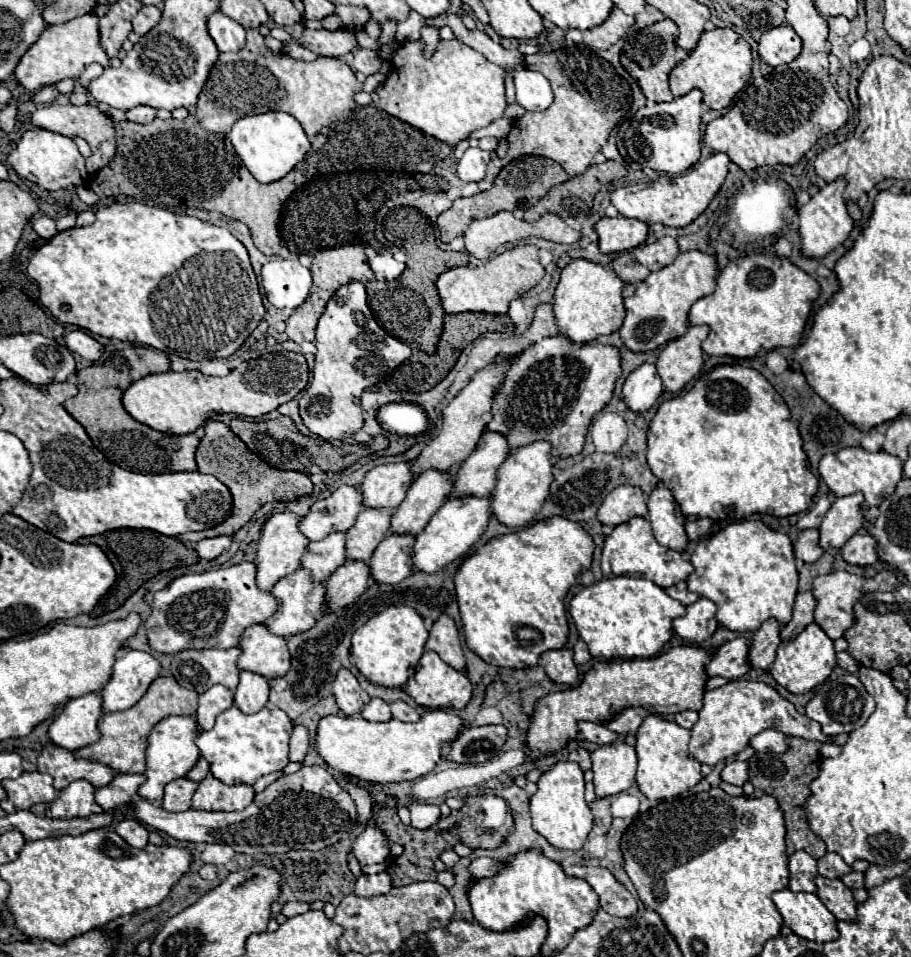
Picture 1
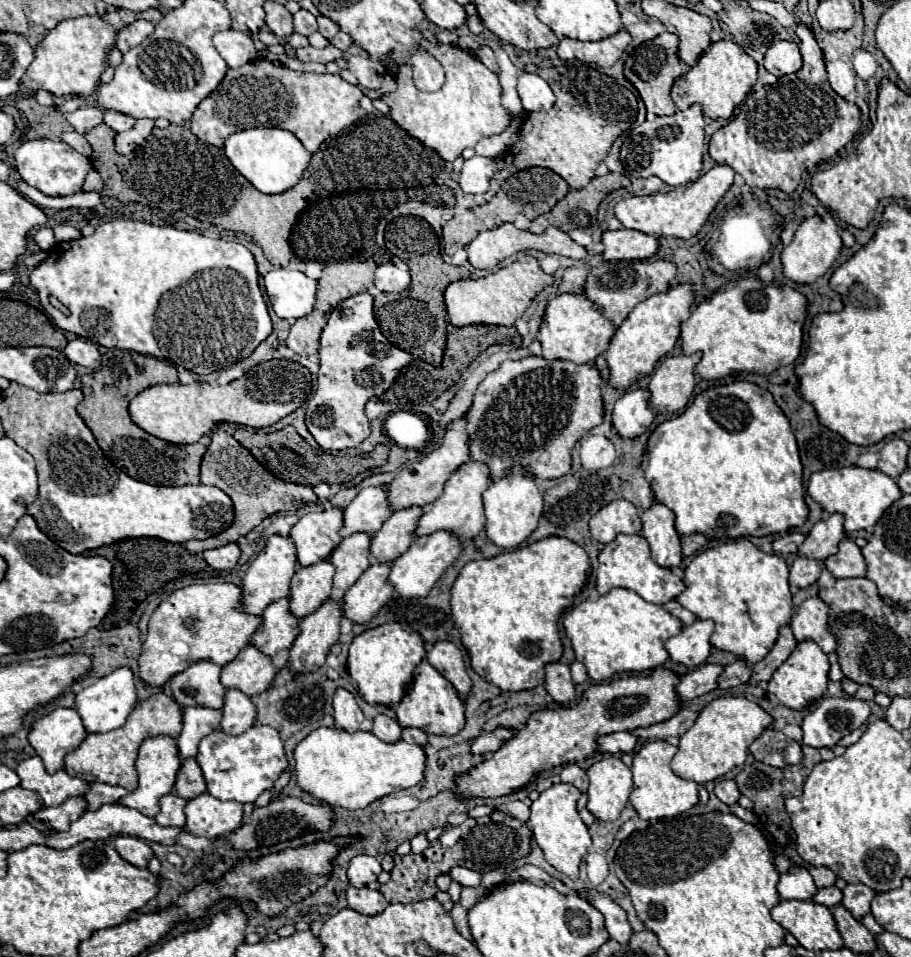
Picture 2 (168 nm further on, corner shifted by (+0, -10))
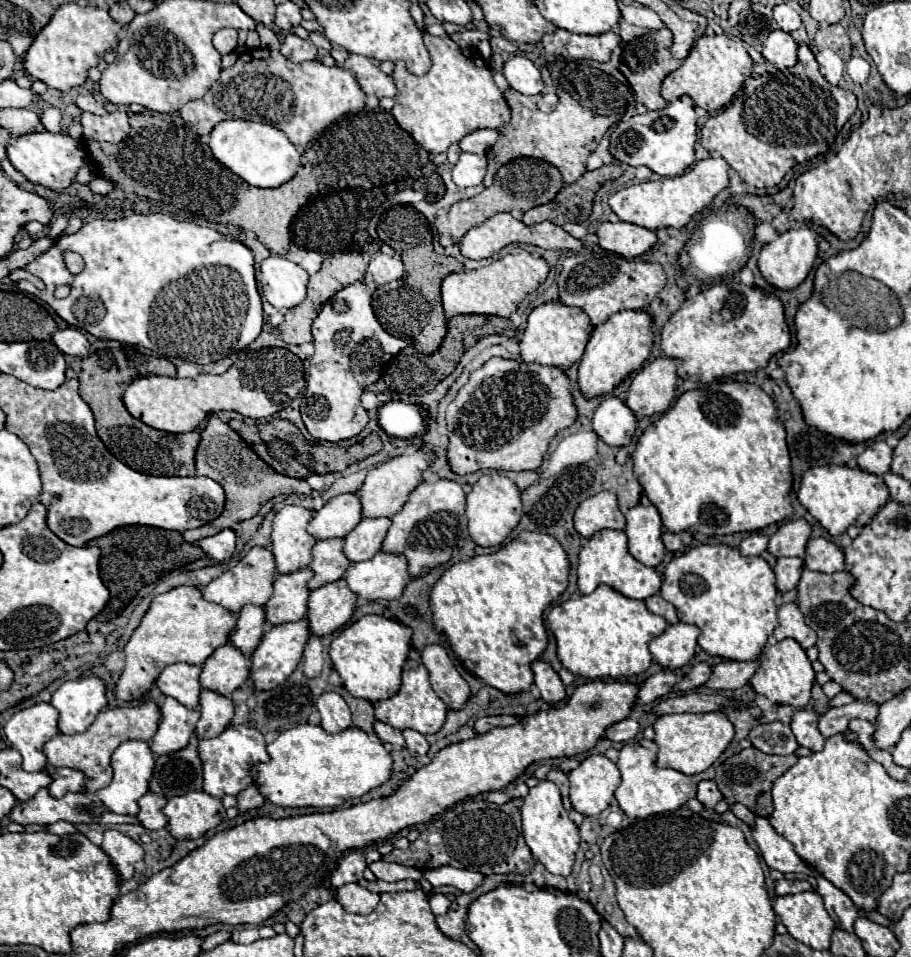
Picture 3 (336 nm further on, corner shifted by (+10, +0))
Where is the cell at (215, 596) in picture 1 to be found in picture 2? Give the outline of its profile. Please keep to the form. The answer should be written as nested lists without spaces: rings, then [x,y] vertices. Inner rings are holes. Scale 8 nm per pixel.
[[[235,583],[187,585],[165,597],[149,619],[147,639],[139,657],[143,681],[151,687],[159,687],[171,679],[171,675],[181,673],[201,659],[209,659],[217,665],[231,663],[261,627],[261,617],[249,615],[241,607],[243,591]]]

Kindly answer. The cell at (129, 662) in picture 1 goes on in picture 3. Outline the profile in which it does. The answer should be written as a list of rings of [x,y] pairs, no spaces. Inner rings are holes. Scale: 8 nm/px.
[[[91,675],[65,681],[51,697],[51,705],[59,713],[59,731],[65,735],[83,733],[97,713],[107,705],[103,679]]]

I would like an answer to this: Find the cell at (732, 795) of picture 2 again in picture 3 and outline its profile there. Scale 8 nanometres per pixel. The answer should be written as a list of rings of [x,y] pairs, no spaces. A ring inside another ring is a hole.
[[[701,781],[697,787],[697,799],[701,801],[703,807],[713,809],[717,805],[717,801],[721,801],[721,793],[719,793],[715,781]]]

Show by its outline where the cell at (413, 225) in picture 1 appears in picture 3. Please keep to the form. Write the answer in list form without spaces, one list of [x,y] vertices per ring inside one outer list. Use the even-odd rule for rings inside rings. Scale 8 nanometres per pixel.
[[[403,205],[393,207],[391,213],[386,213],[382,217],[377,226],[377,233],[381,241],[399,251],[405,263],[405,277],[403,277],[403,291],[387,291],[373,303],[375,315],[381,321],[383,329],[387,329],[387,333],[409,339],[419,353],[431,355],[433,351],[439,349],[447,333],[447,317],[443,315],[441,293],[439,293],[441,281],[449,273],[461,271],[463,263],[459,263],[453,257],[437,255],[433,251],[433,233],[429,229],[429,223],[421,213],[415,213],[412,207]],[[413,305],[419,305],[415,313],[411,313],[409,309]]]

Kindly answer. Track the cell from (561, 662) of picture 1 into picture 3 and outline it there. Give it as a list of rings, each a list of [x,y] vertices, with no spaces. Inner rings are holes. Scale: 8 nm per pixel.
[[[537,659],[531,665],[533,677],[535,677],[535,685],[541,691],[541,699],[549,705],[555,705],[559,701],[565,699],[565,685],[559,679],[559,675],[553,671],[553,667],[541,659]]]

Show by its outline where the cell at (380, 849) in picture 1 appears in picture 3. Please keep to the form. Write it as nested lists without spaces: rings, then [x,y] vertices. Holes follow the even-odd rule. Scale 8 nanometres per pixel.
[[[349,851],[343,859],[339,859],[339,865],[337,865],[335,873],[329,879],[331,887],[337,889],[337,887],[343,887],[347,883],[359,881],[365,867],[367,867],[367,863],[365,863],[363,853],[361,851]]]

